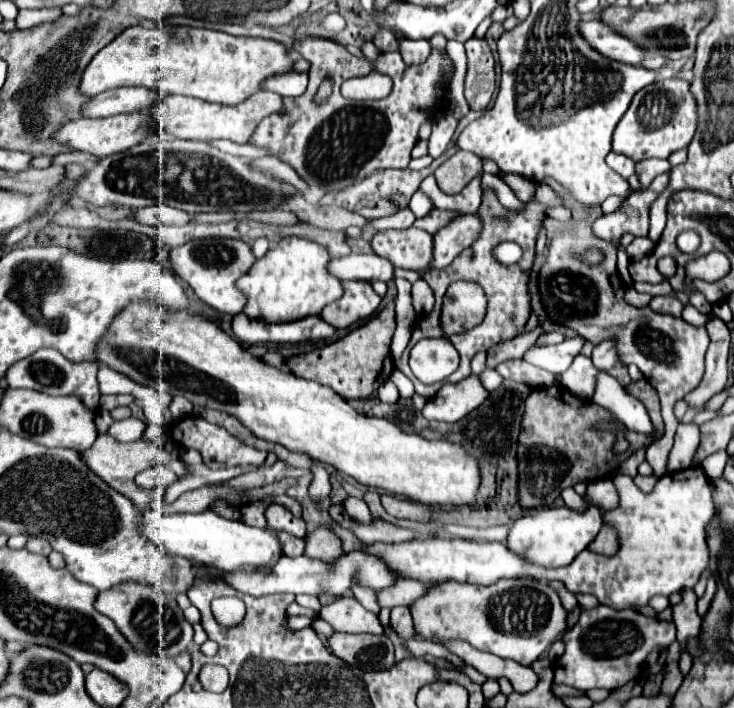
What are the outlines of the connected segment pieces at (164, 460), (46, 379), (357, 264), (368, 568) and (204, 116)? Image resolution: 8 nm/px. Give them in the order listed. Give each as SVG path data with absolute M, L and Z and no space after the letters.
M107 433L99 435L97 441L89 449L81 451L79 455L85 461L85 465L89 465L89 469L93 473L97 473L97 477L101 477L103 481L107 481L109 487L113 487L115 491L119 491L121 495L125 495L125 497L129 497L133 501L135 501L135 497L131 497L131 487L133 487L133 477L139 471L143 471L147 467L153 467L153 465L165 465L165 467L173 469L179 477L185 475L185 471L187 471L187 467L185 467L185 463L181 459L171 457L161 447L157 447L157 445L153 445L149 441L139 439L139 441L133 441L133 443L119 443L113 437L109 437Z
M39 349L33 355L25 357L23 361L17 361L9 371L7 371L7 383L9 387L23 387L23 389L33 389L41 391L47 395L77 395L83 399L83 403L91 409L99 405L99 385L97 385L97 363L73 363L65 359L57 349Z
M351 253L345 257L331 259L329 273L333 273L341 281L367 281L367 283L383 281L383 283L389 283L393 279L393 265L375 253L367 253L367 255Z
M351 551L347 555L343 555L341 559L337 559L337 563L333 567L325 565L323 561L317 561L317 559L309 559L305 555L301 557L281 557L281 561L277 561L277 565L273 565L273 569L259 569L259 571L253 571L253 573L223 573L223 571L217 571L213 567L207 567L207 565L193 565L193 571L199 571L201 579L203 581L225 581L229 587L233 587L235 591L239 593L245 593L245 595L253 595L253 597L263 597L263 595L271 595L271 593L309 593L309 595L333 595L333 597L343 597L351 591L351 577L357 573L357 581L365 587L371 587L375 591L381 591L389 585L395 583L397 575L387 569L387 565L377 559L377 557L371 557L367 553L361 553L361 551Z
M261 91L253 93L249 101L243 101L241 105L221 105L221 103L209 103L195 97L181 97L181 95L167 95L161 97L161 101L155 101L155 105L149 107L149 113L155 119L155 135L157 139L177 137L187 141L207 141L207 139L229 139L235 143L247 143L253 135L259 121L275 111L281 111L283 99L277 93Z

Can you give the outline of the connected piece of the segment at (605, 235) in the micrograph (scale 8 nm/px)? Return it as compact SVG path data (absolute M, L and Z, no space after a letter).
M669 171L657 175L649 189L633 191L615 213L599 217L593 223L593 233L601 239L613 241L617 249L621 247L619 241L625 233L645 237L649 231L649 207L665 191L665 185L669 185Z

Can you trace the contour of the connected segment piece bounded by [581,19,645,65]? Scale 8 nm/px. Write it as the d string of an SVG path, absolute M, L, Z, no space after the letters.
M581 19L581 35L585 37L585 41L589 41L589 45L593 45L593 49L597 49L597 53L609 57L611 61L621 61L625 65L639 65L639 61L645 55L645 51L637 49L633 41L617 35L611 27L607 27L597 19L589 21Z

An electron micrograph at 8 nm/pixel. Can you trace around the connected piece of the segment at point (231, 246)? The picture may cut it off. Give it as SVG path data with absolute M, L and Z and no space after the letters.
M197 239L189 241L181 247L171 249L169 261L173 271L189 283L189 287L195 291L195 295L211 305L213 309L229 315L237 315L245 307L245 295L235 287L235 281L245 275L251 265L255 263L255 257L251 253L251 247L237 239Z

